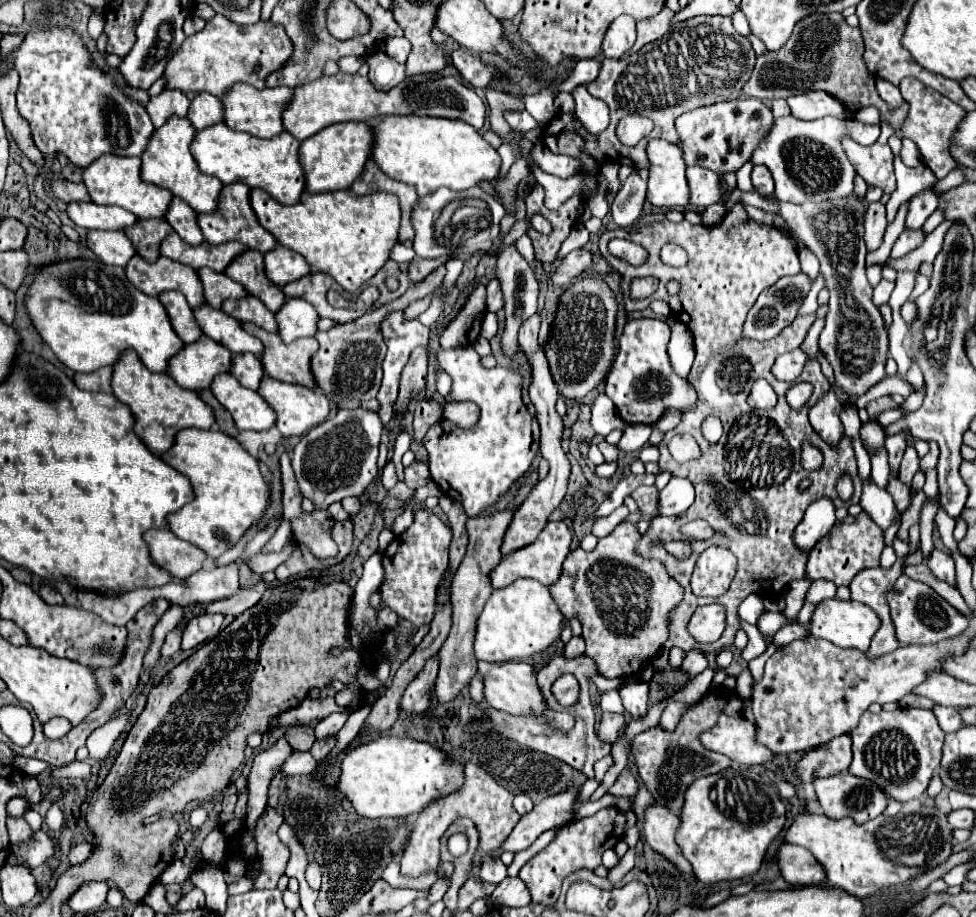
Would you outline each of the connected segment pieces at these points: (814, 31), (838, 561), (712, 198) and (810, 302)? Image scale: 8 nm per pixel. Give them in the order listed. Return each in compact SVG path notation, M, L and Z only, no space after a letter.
M837 12L805 16L783 48L757 56L753 74L743 86L743 92L747 96L759 100L789 98L807 90L825 90L841 100L843 106L851 112L875 106L879 108L881 116L887 114L887 104L875 90L875 76L871 76L863 62L861 32L859 28L851 28Z
M861 512L857 516L847 516L835 522L833 530L829 532L829 538L827 536L821 538L813 546L807 562L807 578L809 580L823 578L823 580L835 582L837 586L849 586L857 572L879 566L879 556L883 548L885 548L883 530L871 522L867 512Z
M695 166L687 168L687 180L691 188L691 206L695 206L697 210L703 210L721 200L719 174Z
M821 276L817 278L817 282L813 284L813 288L811 288L811 292L809 292L809 296L805 298L805 304L799 308L799 314L797 316L805 316L805 314L813 314L815 310L817 310L817 302L815 302L815 298L817 298L817 292L821 290Z

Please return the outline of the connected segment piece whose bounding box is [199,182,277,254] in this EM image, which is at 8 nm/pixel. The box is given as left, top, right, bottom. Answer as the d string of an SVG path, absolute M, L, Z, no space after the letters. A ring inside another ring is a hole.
M229 184L229 186L223 186L223 192L221 192L221 198L219 198L219 210L213 212L213 214L199 214L199 226L203 230L203 236L209 244L225 244L225 242L241 242L245 246L249 246L251 250L259 250L259 252L269 252L277 246L277 240L273 238L271 232L267 232L253 208L251 208L251 202L249 202L249 194L251 194L251 188L247 188L247 184Z

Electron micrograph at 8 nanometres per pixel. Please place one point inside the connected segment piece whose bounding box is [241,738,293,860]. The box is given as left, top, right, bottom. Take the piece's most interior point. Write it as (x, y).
(266, 764)

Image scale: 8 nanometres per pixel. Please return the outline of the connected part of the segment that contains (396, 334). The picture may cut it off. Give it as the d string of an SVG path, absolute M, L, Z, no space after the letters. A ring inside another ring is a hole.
M393 312L389 314L383 324L381 324L381 330L383 330L383 338L385 338L385 344L387 344L387 356L383 360L383 384L381 384L381 390L377 394L377 400L381 402L381 408L379 408L379 416L383 420L383 424L389 422L389 418L393 416L393 402L399 394L399 380L401 380L401 370L403 366L407 364L409 360L409 354L413 348L417 346L427 346L429 344L429 328L423 326L419 320L403 320L403 312Z

